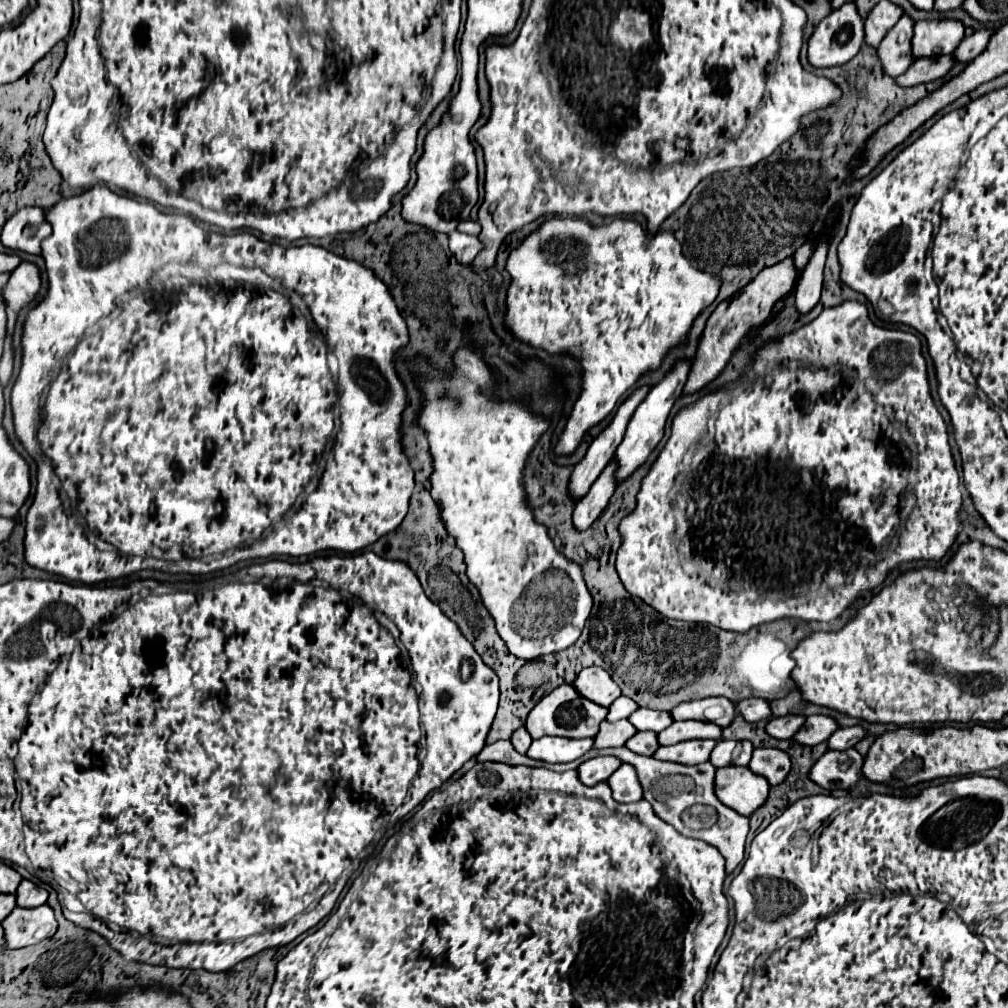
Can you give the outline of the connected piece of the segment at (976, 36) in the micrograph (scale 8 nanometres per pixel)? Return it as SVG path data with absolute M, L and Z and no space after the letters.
M980 30L980 32L974 32L972 36L966 36L954 50L954 60L962 64L968 64L970 60L974 60L986 48L992 34L994 30Z

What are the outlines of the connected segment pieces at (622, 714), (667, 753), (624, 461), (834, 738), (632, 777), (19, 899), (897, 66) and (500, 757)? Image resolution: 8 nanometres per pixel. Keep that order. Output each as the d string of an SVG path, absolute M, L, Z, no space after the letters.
M620 696L620 698L616 698L616 700L610 704L606 720L608 720L608 722L616 722L616 720L622 720L622 718L628 718L636 708L638 708L638 706L632 704L630 698Z
M690 740L676 746L658 746L658 750L652 754L656 760L666 762L678 762L678 764L702 764L710 758L710 752L714 748L716 740Z
M676 362L676 366L662 378L660 384L656 384L648 394L646 398L640 402L640 406L634 410L630 422L628 422L628 428L626 428L626 434L624 434L624 440L620 442L618 450L616 450L616 472L614 472L614 478L616 478L616 484L622 484L624 480L628 480L634 470L638 470L650 456L650 452L658 446L658 442L662 440L664 436L664 424L668 420L668 414L674 406L674 402L680 398L682 394L682 388L684 388L684 382L686 382L686 376L688 376L688 370L690 370L690 362Z
M852 726L852 728L842 728L836 730L830 738L828 738L828 750L846 750L852 748L858 740L862 740L866 736L862 726Z
M622 764L608 780L612 788L612 798L616 802L628 804L628 802L638 802L642 798L642 786L638 784L638 776L630 764Z
M22 880L16 892L16 904L20 908L36 908L40 904L46 904L46 898L48 898L48 892L30 880Z
M902 16L878 46L878 58L882 70L890 78L898 78L912 64L912 56L910 56L912 28L914 22L908 16Z
M498 740L490 746L484 746L484 750L476 758L480 758L480 762L502 762L502 764L510 764L510 766L518 766L518 764L530 766L530 768L544 766L544 762L540 762L540 760L532 760L524 754L514 752L510 740Z

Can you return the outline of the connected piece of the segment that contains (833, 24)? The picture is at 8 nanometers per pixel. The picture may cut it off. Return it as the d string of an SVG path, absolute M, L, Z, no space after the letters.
M842 4L838 10L830 12L822 24L818 24L808 40L808 62L814 68L830 68L830 66L842 66L848 60L852 60L860 46L864 44L864 34L862 34L862 24L864 20L858 16L856 6L850 4Z

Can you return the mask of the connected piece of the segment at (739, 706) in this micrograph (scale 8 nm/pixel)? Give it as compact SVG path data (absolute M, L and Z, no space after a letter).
M746 698L736 702L736 712L750 724L760 720L770 720L770 708L766 700L758 700L758 698Z

